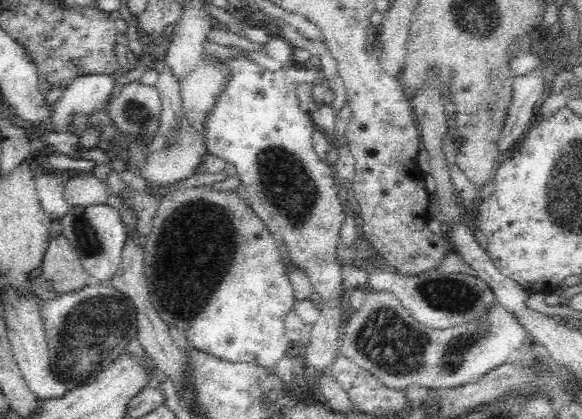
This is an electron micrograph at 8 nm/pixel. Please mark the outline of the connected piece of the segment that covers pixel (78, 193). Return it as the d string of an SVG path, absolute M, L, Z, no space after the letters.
M89 173L70 179L63 193L69 206L88 207L88 205L106 205L106 200L113 191L105 181L100 181L98 177Z

